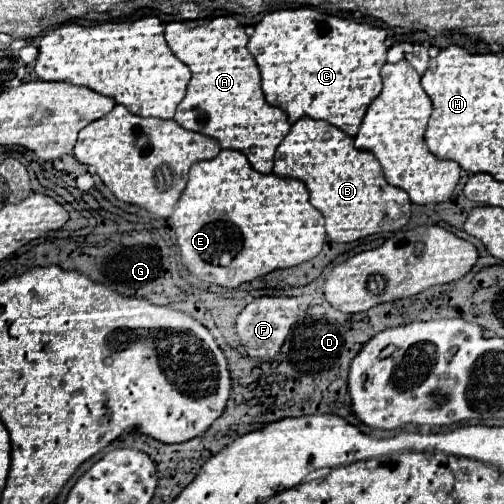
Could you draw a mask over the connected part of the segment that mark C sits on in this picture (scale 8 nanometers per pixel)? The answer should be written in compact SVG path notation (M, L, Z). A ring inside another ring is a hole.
M294 8L294 10L268 12L262 18L262 22L254 26L248 50L256 58L256 64L260 68L266 102L270 102L276 108L282 108L290 124L306 116L312 120L324 120L340 128L348 136L356 136L368 104L382 90L380 70L386 64L384 40L386 40L386 30L382 28L330 16L316 8Z

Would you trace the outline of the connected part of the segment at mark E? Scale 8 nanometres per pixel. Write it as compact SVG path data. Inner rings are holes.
M222 150L214 160L194 164L170 226L176 232L184 268L222 288L238 288L278 268L308 262L326 242L324 218L310 204L306 186L300 180L256 172L236 150Z

